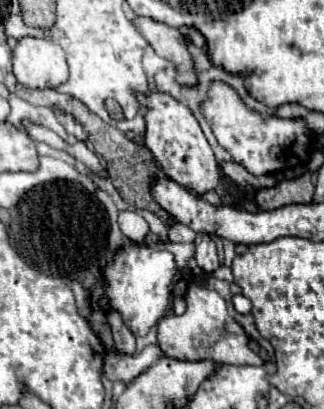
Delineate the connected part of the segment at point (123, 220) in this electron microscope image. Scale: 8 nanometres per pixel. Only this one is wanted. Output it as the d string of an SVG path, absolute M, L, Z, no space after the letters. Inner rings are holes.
M120 211L118 223L120 223L122 233L136 243L142 243L144 237L148 235L148 231L150 231L148 223L136 211Z

